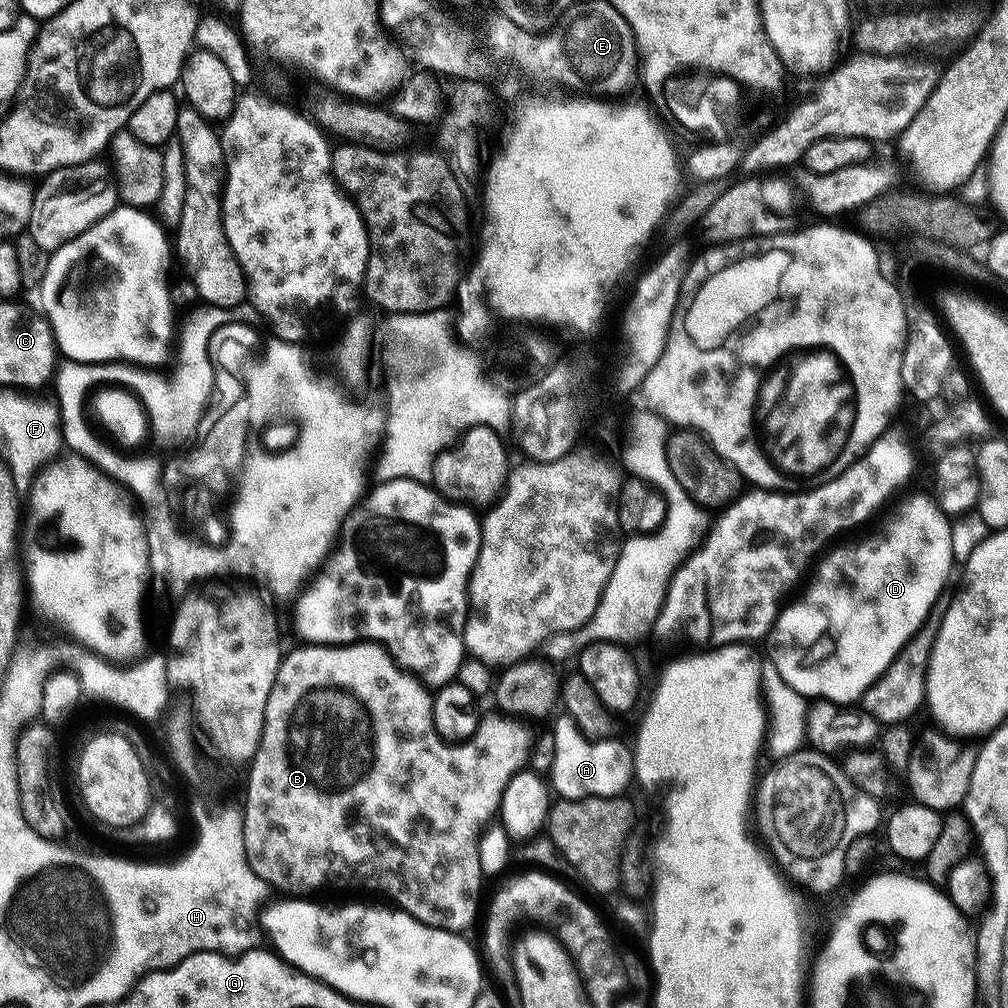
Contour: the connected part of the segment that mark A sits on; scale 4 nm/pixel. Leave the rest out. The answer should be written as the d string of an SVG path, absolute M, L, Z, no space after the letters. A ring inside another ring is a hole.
M560 714L556 725L551 725L550 731L554 738L550 784L557 797L565 800L585 800L587 796L618 796L625 791L624 787L628 783L633 783L634 769L627 743L619 744L616 738L589 740L566 714Z

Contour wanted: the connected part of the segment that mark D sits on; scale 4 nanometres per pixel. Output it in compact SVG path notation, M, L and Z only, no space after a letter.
M918 500L881 540L829 547L819 557L811 577L812 585L805 590L804 597L781 607L766 637L766 644L772 647L770 662L778 674L805 698L828 700L841 706L855 705L926 622L938 597L945 595L944 587L954 567L952 527L934 501Z

